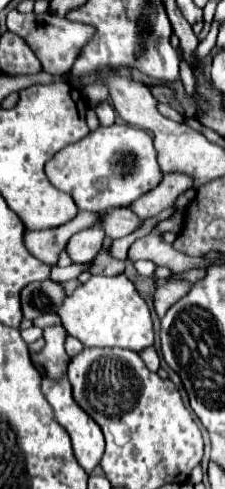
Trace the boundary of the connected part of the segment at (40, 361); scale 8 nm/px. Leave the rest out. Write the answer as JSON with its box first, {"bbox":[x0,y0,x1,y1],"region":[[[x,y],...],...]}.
{"bbox":[31,325,69,381],"region":[[[57,325],[57,327],[43,329],[43,337],[45,337],[47,345],[41,351],[33,353],[31,361],[43,377],[61,381],[61,377],[67,377],[67,365],[69,365],[69,357],[63,349],[63,341],[65,341],[67,333],[61,325]]]}

